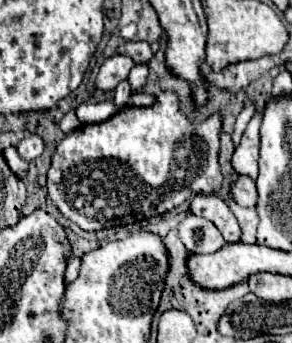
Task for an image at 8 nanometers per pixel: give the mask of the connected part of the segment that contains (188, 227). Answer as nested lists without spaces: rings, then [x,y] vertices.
[[[187,212],[179,224],[179,238],[193,254],[211,254],[219,250],[225,240],[213,222]]]

